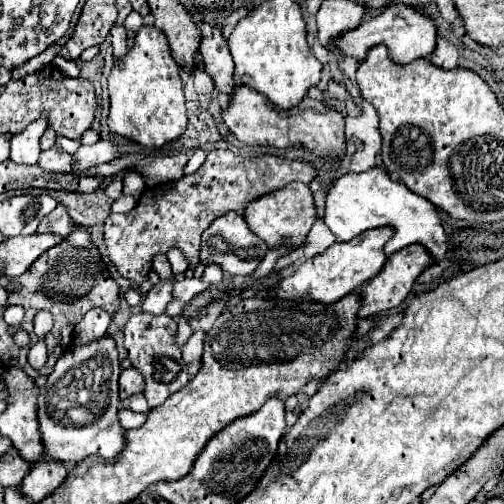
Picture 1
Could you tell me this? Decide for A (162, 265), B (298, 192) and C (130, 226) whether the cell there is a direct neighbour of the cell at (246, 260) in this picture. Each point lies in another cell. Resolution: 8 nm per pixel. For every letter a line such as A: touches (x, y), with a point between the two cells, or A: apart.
A: apart
B: touches (254, 233)
C: touches (208, 226)

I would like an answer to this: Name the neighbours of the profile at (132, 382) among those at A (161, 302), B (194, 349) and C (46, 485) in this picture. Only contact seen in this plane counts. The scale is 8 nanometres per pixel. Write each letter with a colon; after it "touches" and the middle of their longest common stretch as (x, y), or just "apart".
A: apart
B: apart
C: apart

